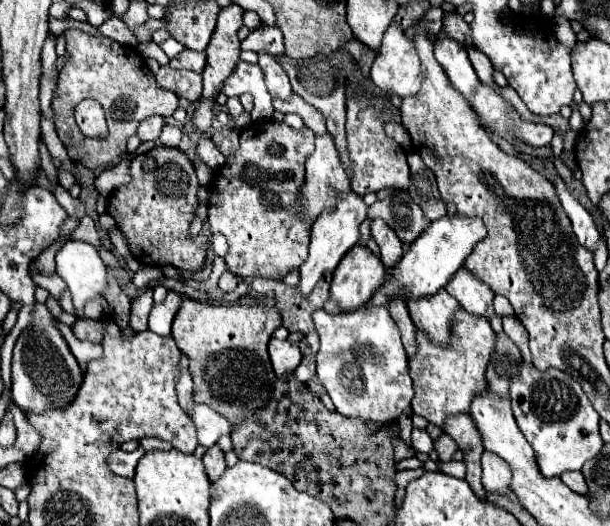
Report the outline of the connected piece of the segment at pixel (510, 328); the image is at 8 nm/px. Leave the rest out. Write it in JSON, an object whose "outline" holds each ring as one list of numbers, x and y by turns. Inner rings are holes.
{"outline":[[501,317,503,319,503,331,507,333,507,337,509,339,513,339,517,345,519,345,519,349,521,349,521,353,523,353,523,359,525,361,531,361,531,353,529,353,529,345,527,345,527,341,529,341,529,335,527,335,527,331,525,331,525,327,517,321,517,317]]}

